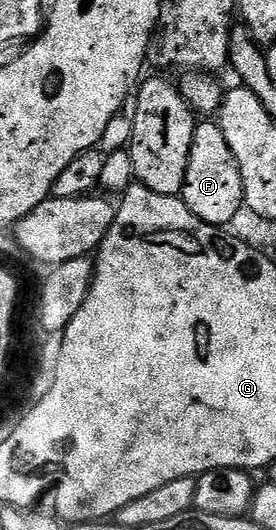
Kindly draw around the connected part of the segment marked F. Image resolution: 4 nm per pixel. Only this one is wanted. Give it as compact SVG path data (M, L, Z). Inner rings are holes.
M203 120L195 127L181 197L193 216L197 216L205 226L230 227L227 225L238 216L239 209L244 209L239 165L229 144L225 144L225 132L221 132L218 121Z

